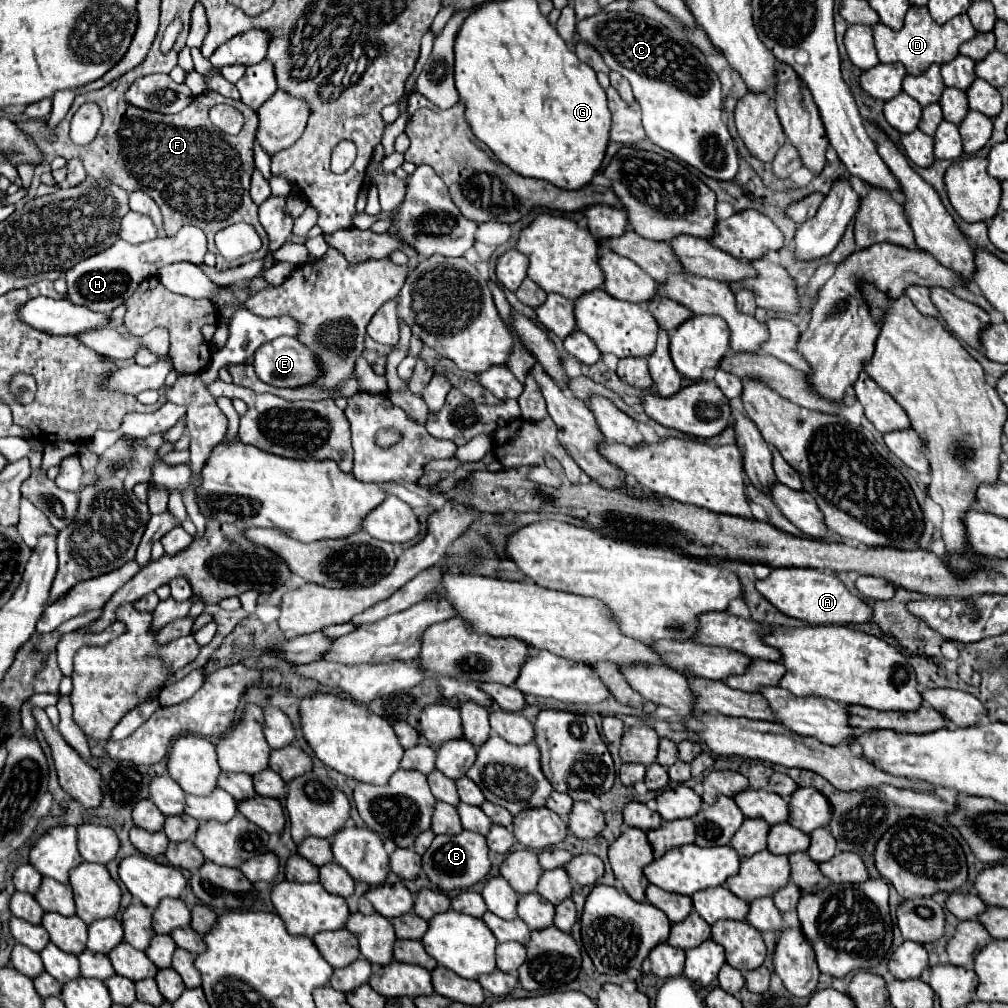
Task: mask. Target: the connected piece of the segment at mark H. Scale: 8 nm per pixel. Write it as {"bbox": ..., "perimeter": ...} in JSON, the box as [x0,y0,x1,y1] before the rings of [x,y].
{"bbox":[67,226,207,312],"perimeter":[[[183,226],[175,236],[171,238],[155,238],[145,244],[129,244],[125,240],[117,240],[111,248],[107,248],[103,254],[89,256],[81,260],[77,266],[67,270],[67,294],[73,304],[85,306],[95,312],[111,312],[119,304],[123,304],[137,286],[145,278],[153,278],[155,272],[173,262],[191,262],[195,266],[203,264],[203,256],[207,254],[207,238],[205,234],[195,226]]]}

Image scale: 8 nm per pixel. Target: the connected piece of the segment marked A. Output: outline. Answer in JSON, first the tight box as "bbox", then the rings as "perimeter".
{"bbox":[757,568,873,626],"perimeter":[[[775,568],[765,580],[757,582],[757,590],[783,614],[811,626],[863,624],[873,618],[873,608],[859,596],[851,594],[837,576],[829,576],[813,568]]]}

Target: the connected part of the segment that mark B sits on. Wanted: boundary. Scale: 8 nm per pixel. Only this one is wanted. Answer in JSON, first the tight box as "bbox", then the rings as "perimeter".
{"bbox":[421,830,491,890],"perimeter":[[[463,830],[461,834],[435,836],[431,846],[421,856],[421,868],[439,890],[465,890],[471,884],[483,880],[487,872],[491,870],[489,848],[487,848],[485,836],[477,832],[469,832],[469,830]]]}

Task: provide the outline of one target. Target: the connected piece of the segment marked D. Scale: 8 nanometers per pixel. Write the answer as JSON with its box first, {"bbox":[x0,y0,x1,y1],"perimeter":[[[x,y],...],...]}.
{"bbox":[873,6,975,74],"perimeter":[[[911,6],[905,16],[905,26],[901,30],[891,30],[885,24],[873,26],[873,38],[875,38],[875,50],[879,56],[879,62],[901,62],[907,70],[907,74],[921,74],[925,72],[933,62],[945,64],[953,60],[953,56],[959,54],[959,46],[971,38],[975,38],[975,28],[971,26],[971,20],[967,14],[955,16],[945,24],[937,24],[931,16],[927,6]]]}

